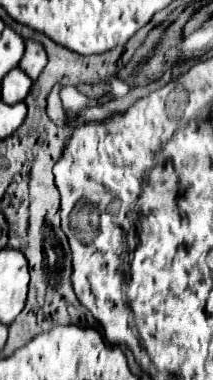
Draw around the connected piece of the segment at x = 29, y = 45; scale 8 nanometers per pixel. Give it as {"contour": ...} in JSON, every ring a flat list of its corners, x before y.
{"contour":[[27,39,25,41,25,57,21,59,19,69,25,71,25,73,29,73,29,77,35,81,39,77,39,73,43,71,45,65,47,65,47,55,45,55,43,45,37,43,37,41]]}

